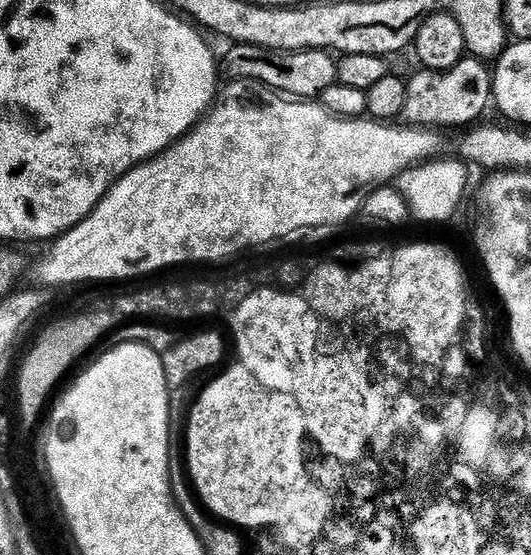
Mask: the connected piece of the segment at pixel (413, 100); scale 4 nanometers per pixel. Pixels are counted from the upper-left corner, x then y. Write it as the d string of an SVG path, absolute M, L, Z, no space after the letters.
M466 55L464 60L460 60L454 68L446 72L417 70L407 80L404 119L410 125L432 126L437 130L453 128L456 124L476 125L482 119L480 116L491 108L493 98L493 74L490 65L485 64L488 63L484 59Z

